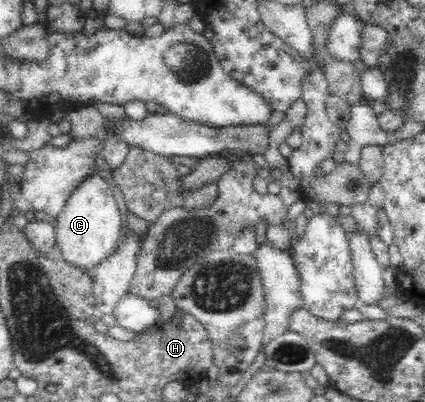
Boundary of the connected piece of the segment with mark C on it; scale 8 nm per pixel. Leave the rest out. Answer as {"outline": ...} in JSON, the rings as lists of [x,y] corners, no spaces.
{"outline":[[[95,173],[71,194],[65,208],[56,217],[54,226],[57,250],[65,263],[89,272],[107,260],[105,258],[109,254],[113,254],[121,240],[121,214],[113,191],[100,175]]]}

